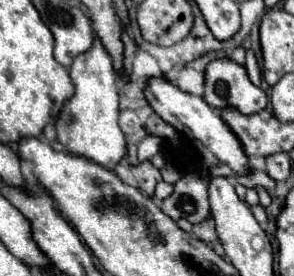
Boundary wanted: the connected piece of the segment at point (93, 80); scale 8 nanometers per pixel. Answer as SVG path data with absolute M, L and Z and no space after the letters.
M94 37L94 43L88 51L76 55L70 77L74 81L74 97L64 103L64 109L58 115L56 131L58 141L66 145L74 155L84 155L102 167L112 169L126 151L124 133L118 127L118 79L112 67L112 57L106 47L100 43L100 37Z

